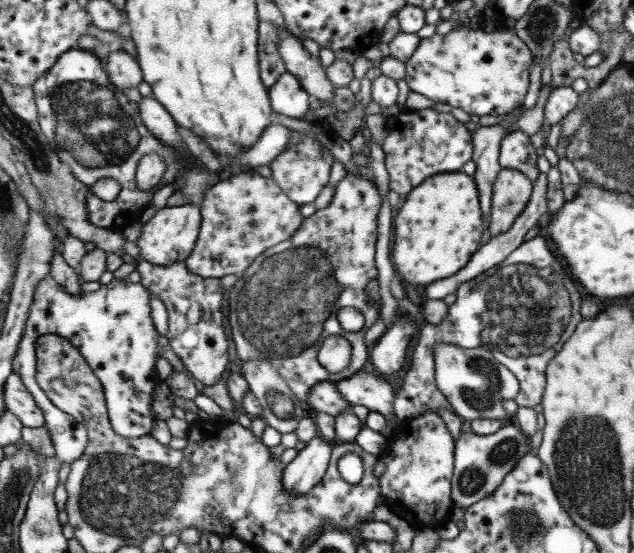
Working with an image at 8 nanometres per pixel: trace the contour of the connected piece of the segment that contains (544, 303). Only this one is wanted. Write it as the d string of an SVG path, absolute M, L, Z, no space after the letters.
M535 236L525 241L503 262L461 284L456 301L449 306L448 317L441 324L424 324L411 366L395 400L394 411L399 420L436 413L439 408L454 412L443 391L437 387L434 346L440 342L465 349L483 347L495 352L499 362L520 380L521 391L515 398L517 405L535 408L542 404L549 364L582 319L575 282L569 270L563 268L565 262L551 252L553 248L547 237Z

